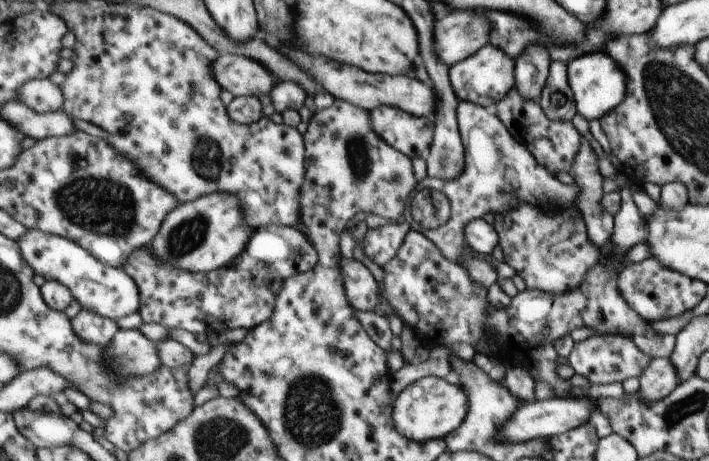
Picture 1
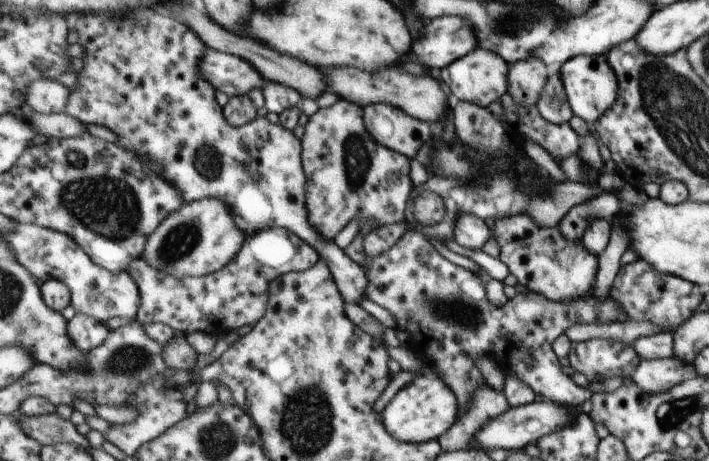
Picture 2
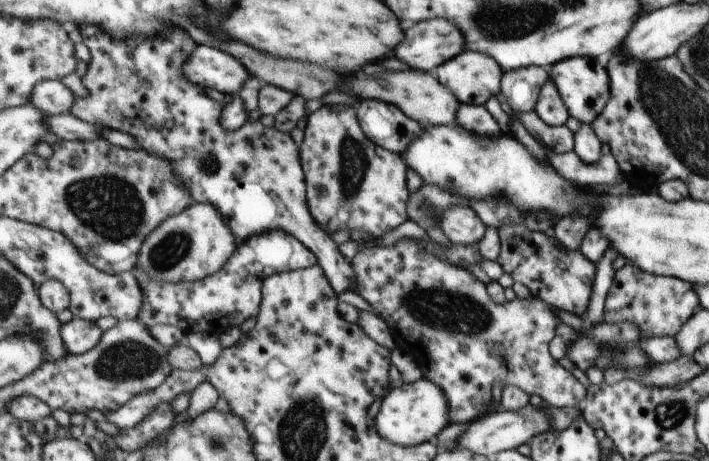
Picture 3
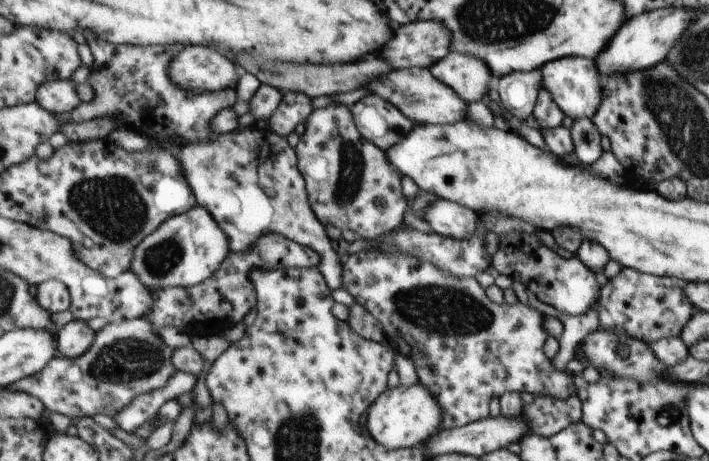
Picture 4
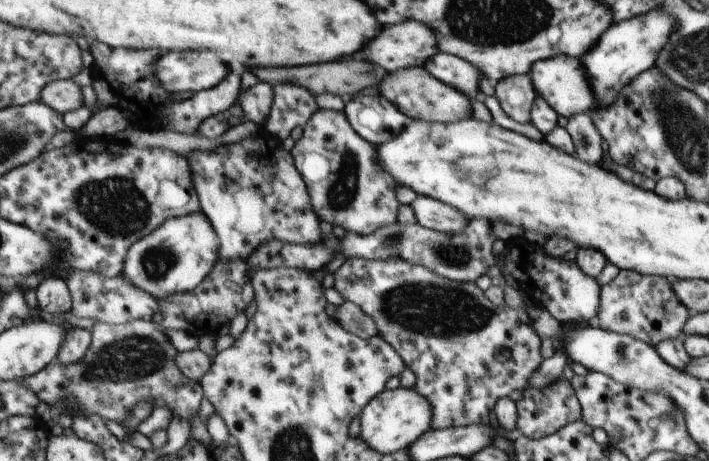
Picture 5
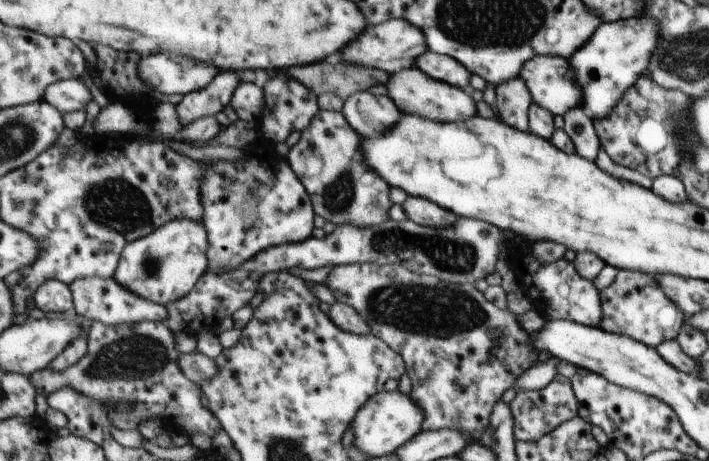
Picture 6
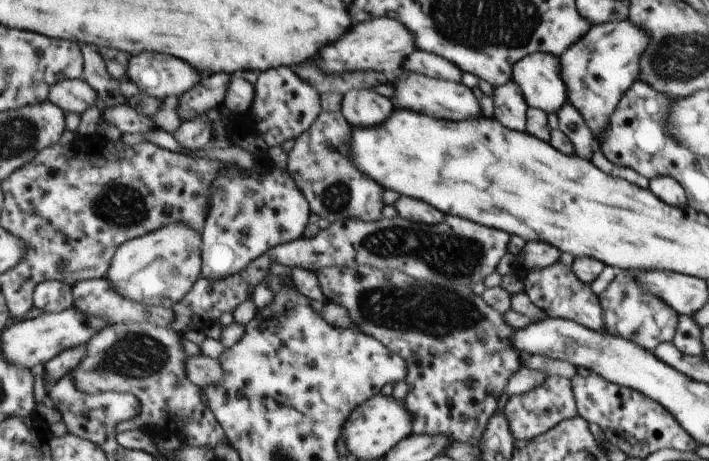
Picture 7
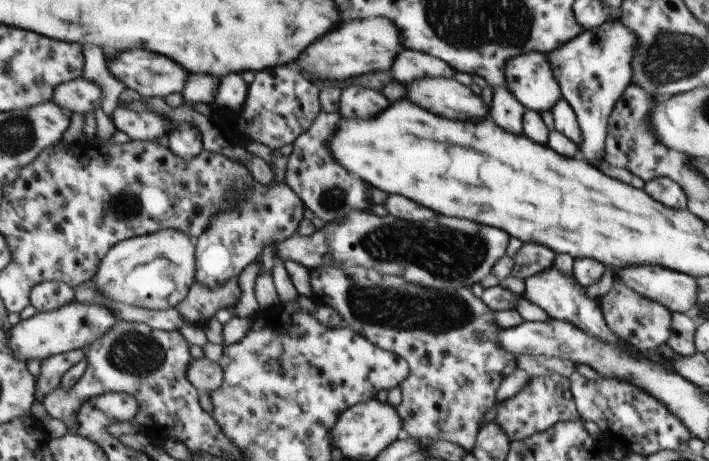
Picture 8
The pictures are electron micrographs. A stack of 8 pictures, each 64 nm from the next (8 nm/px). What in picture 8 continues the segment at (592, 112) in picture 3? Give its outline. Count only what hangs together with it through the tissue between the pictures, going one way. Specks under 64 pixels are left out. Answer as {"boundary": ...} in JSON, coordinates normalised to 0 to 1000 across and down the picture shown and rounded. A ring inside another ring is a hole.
{"boundary":[[[757,111],[733,117],[715,132],[711,187],[740,239],[759,245],[779,236],[791,213],[788,182],[779,163],[772,121]]]}

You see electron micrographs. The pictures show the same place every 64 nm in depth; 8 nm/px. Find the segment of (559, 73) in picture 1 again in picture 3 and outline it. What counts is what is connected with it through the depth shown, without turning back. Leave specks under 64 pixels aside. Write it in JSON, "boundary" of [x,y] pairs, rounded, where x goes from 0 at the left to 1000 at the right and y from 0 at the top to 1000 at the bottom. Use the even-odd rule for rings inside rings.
{"boundary":[[[774,171],[764,187],[760,213],[755,230],[755,243],[776,273],[795,271],[804,254],[798,226],[790,213],[790,200],[781,182],[781,174]]]}

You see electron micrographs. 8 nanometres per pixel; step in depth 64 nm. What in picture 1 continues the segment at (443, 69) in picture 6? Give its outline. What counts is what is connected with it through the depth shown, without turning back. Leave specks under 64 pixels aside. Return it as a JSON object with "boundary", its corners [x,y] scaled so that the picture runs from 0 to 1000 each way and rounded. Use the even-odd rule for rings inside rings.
{"boundary":[[[681,100],[663,126],[635,143],[635,152],[632,152],[635,182],[638,182],[647,219],[667,221],[695,241],[697,232],[728,182],[726,134],[728,128],[711,117],[711,108],[705,108],[702,100]]]}

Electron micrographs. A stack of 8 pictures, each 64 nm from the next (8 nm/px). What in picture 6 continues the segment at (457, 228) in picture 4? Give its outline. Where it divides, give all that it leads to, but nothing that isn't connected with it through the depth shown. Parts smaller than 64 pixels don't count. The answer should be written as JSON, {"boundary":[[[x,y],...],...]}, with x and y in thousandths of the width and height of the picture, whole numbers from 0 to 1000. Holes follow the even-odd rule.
{"boundary":[[[573,430],[573,438],[567,443],[573,469],[581,482],[591,484],[595,490],[606,495],[635,495],[640,490],[640,464],[626,456],[626,451],[618,451],[615,443],[604,438],[604,434],[595,434],[595,430]]]}

